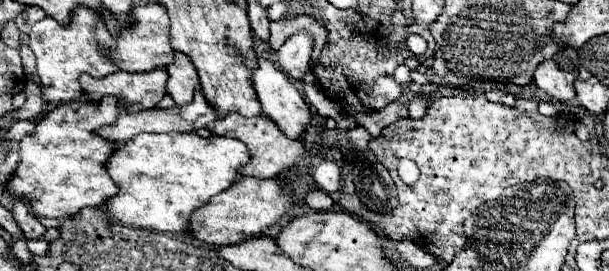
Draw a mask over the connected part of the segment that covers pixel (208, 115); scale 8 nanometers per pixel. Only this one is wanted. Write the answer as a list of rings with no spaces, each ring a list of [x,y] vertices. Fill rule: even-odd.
[[[197,90],[193,100],[185,106],[173,106],[169,110],[161,110],[161,108],[149,108],[149,110],[141,110],[141,112],[125,112],[117,118],[117,122],[113,126],[105,126],[103,130],[99,130],[101,136],[109,136],[113,142],[127,142],[131,140],[133,136],[137,134],[143,134],[143,132],[155,132],[155,134],[161,134],[161,132],[197,132],[199,128],[205,128],[209,122],[217,120],[219,114],[217,110],[205,100],[203,92]]]

